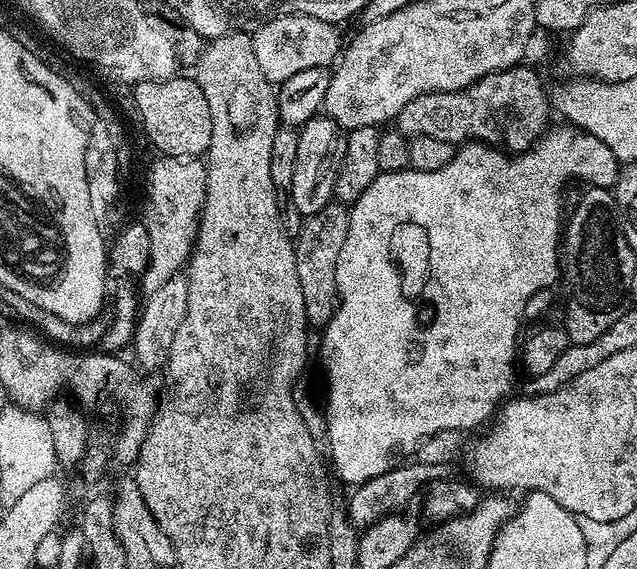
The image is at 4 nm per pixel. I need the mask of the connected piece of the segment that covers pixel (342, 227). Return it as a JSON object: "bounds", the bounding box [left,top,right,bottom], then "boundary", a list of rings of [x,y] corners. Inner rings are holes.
{"bounds":[294,201,351,328],"boundary":[[[332,201],[321,208],[321,212],[313,212],[302,219],[303,227],[299,230],[299,238],[294,239],[297,256],[297,280],[301,280],[301,296],[305,296],[305,316],[312,327],[322,328],[333,320],[335,309],[339,307],[339,289],[337,288],[337,256],[341,256],[341,248],[345,244],[345,236],[349,236],[349,220],[351,215],[344,203]]]}

